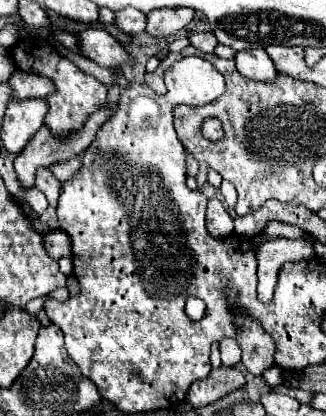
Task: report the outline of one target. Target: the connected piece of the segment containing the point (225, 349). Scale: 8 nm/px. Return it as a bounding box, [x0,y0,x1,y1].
[218,339,240,365]

